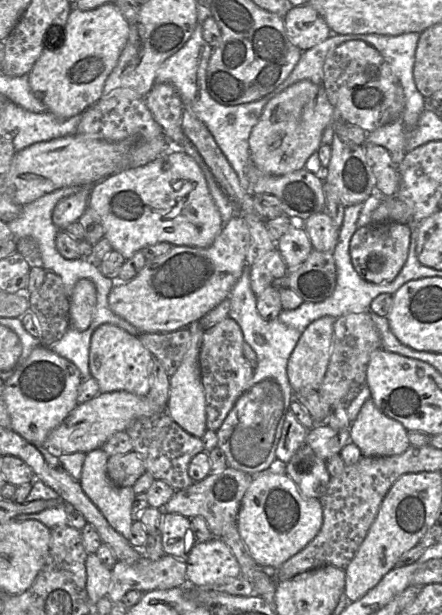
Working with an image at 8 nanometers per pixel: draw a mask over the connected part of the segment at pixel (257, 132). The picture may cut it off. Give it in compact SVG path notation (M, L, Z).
M309 80L292 84L265 105L249 136L250 162L271 175L285 175L305 167L307 159L319 150L323 131L339 120L323 85Z

